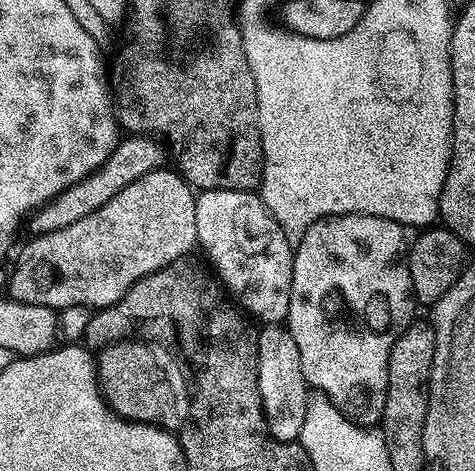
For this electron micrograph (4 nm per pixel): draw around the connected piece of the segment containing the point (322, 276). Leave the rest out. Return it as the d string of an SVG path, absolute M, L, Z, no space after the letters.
M327 215L325 219L314 221L306 229L300 243L295 244L292 253L292 284L290 285L290 309L286 326L288 332L298 344L298 357L302 357L302 377L313 392L319 393L323 398L329 399L345 419L358 427L372 429L383 420L384 406L386 405L386 389L388 388L388 358L394 341L398 341L400 334L413 322L412 307L414 296L410 269L408 268L409 240L404 240L406 228L398 221L390 221L386 217L373 215Z

